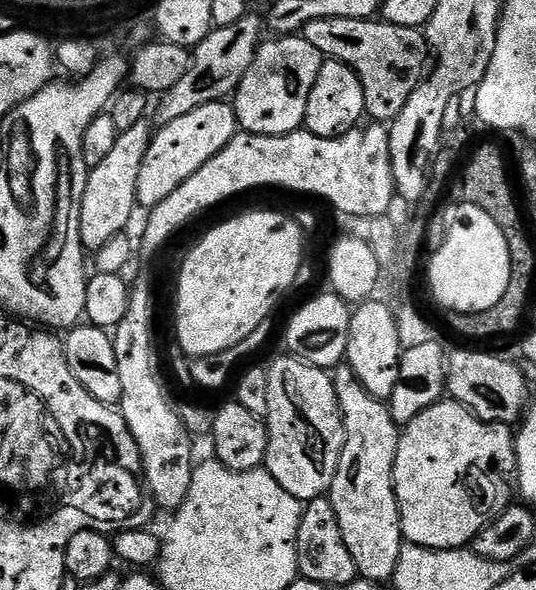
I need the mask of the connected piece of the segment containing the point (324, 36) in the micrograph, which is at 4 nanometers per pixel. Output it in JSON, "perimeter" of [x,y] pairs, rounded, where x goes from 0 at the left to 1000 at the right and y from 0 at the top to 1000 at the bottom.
{"perimeter":[[[597,31],[575,37],[560,59],[582,71],[603,97],[642,105],[664,124],[683,154],[683,197],[698,207],[739,202],[746,186],[761,180],[769,153],[787,141],[799,115],[799,76],[793,59],[778,47],[731,44],[705,31]]]}

